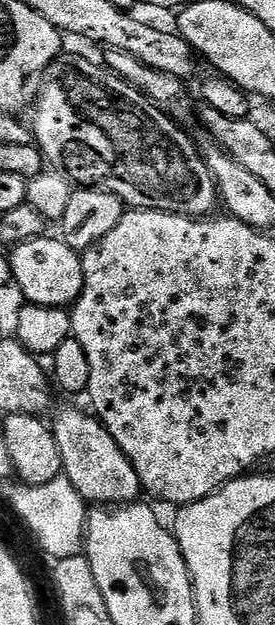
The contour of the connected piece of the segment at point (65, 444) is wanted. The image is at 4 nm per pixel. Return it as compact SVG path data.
M63 409L57 413L54 414L53 432L57 439L57 451L61 451L63 460L62 476L77 487L83 500L99 507L118 507L124 503L138 502L141 486L137 471L133 471L129 459L121 447L117 447L113 435L109 435L102 421L90 412L82 413L79 409Z

